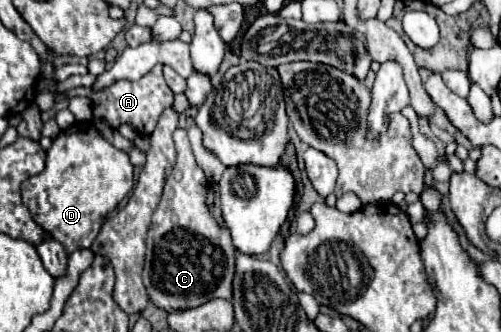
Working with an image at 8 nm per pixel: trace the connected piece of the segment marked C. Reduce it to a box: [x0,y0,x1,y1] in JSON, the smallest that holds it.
[143,128,235,312]

